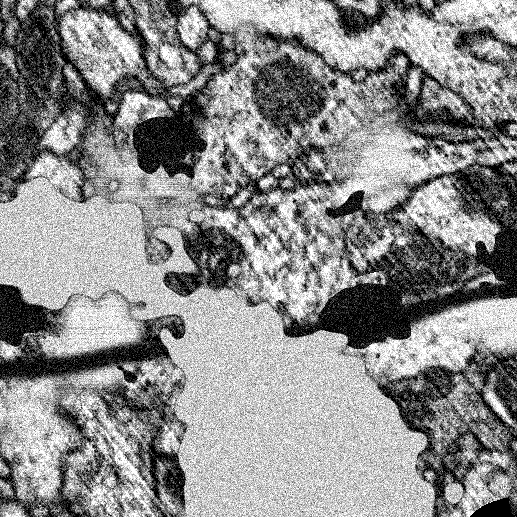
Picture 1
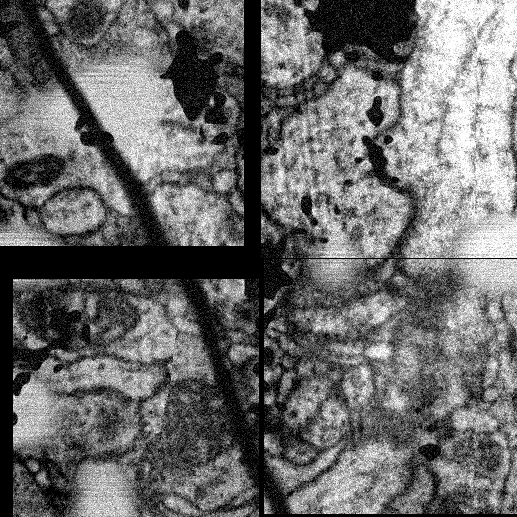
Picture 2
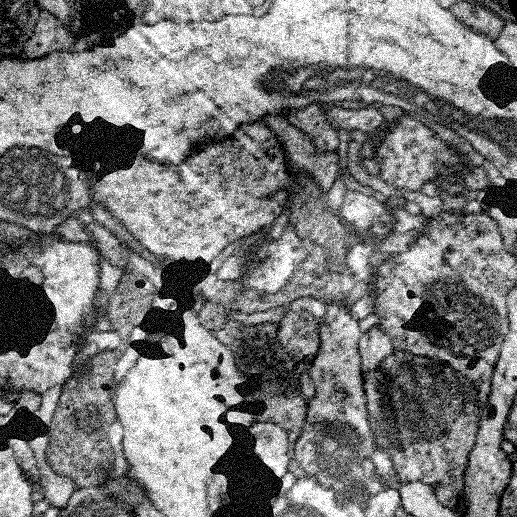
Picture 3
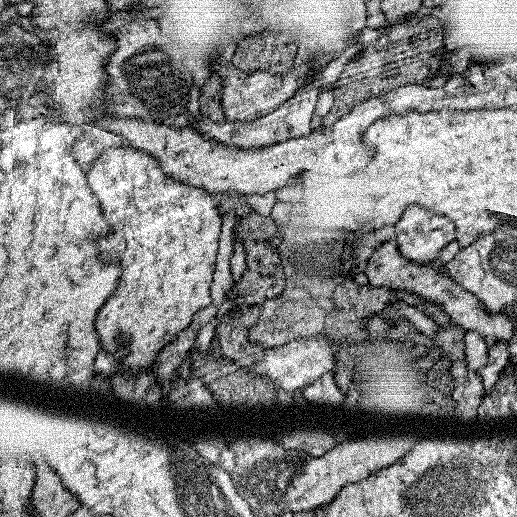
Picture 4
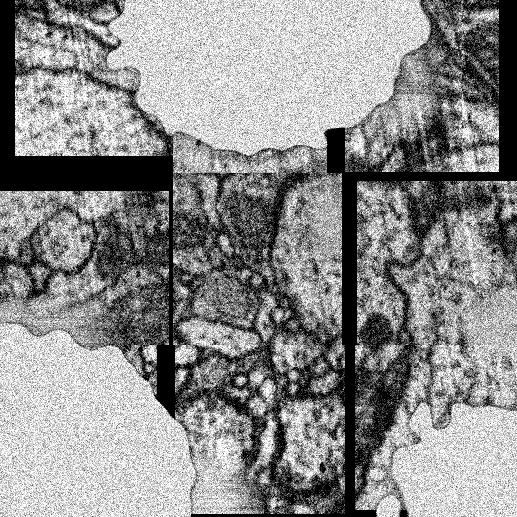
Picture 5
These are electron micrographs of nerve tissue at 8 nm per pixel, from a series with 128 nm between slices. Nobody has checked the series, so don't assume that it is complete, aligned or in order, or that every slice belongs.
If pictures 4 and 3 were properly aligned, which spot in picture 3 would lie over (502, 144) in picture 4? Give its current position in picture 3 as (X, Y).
(185, 508)

